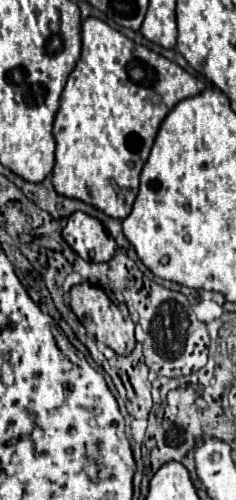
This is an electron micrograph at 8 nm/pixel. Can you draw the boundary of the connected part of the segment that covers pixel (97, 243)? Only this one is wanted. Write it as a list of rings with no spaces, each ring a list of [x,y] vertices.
[[[74,212],[68,218],[62,236],[86,262],[108,262],[116,250],[116,242],[106,234],[102,222],[84,212]]]

